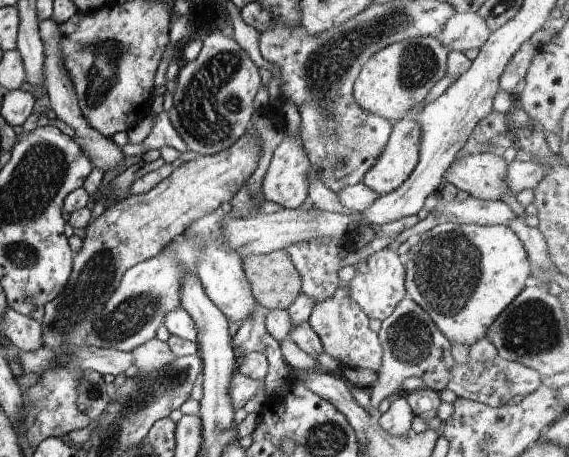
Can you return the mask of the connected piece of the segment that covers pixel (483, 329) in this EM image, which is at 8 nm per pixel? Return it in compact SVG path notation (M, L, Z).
M439 222L438 225L431 228L416 238L415 244L412 243L405 257L406 267L406 292L427 314L433 319L437 328L446 336L447 344L467 344L473 346L481 337L486 336L487 329L493 324L493 321L507 308L508 304L526 287L525 280L530 274L530 260L528 259L522 240L505 225L466 225L461 223Z

